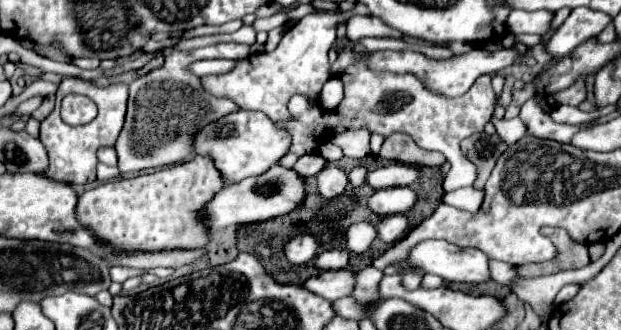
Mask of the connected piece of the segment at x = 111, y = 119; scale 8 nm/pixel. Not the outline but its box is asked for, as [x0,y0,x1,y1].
[39,77,129,185]

